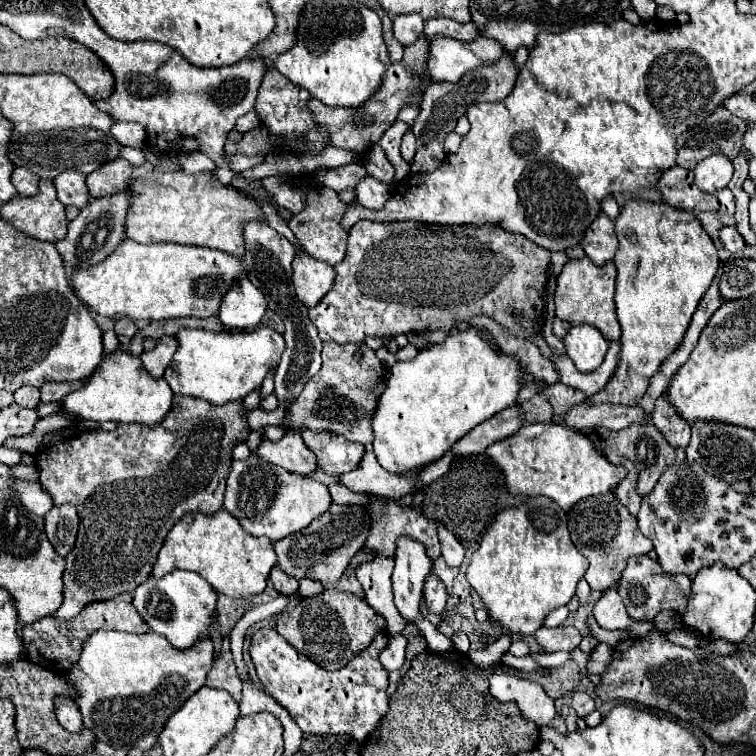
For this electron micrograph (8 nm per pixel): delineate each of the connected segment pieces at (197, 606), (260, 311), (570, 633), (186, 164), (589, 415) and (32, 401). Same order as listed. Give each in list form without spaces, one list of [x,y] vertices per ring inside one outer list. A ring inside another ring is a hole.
[[[175,570],[163,578],[145,580],[133,592],[133,606],[139,616],[149,624],[149,628],[165,636],[175,648],[191,648],[199,638],[209,636],[207,628],[211,624],[211,612],[215,610],[217,594],[209,584],[195,572]]]
[[[241,278],[231,290],[223,296],[219,308],[219,320],[225,326],[255,330],[267,310],[267,302],[263,294],[249,282],[249,278]]]
[[[559,626],[559,628],[539,628],[535,632],[535,640],[543,652],[571,652],[579,646],[581,634],[573,626]]]
[[[198,151],[181,153],[178,158],[181,166],[185,168],[185,172],[191,172],[191,174],[215,172],[215,168],[217,168],[215,162],[211,162],[206,155]]]
[[[575,404],[567,416],[563,418],[563,424],[575,430],[583,428],[609,428],[609,430],[621,430],[631,424],[649,424],[649,414],[645,414],[639,406],[629,408],[621,404]]]
[[[23,386],[15,392],[15,404],[21,408],[35,408],[39,404],[39,390],[31,386]]]

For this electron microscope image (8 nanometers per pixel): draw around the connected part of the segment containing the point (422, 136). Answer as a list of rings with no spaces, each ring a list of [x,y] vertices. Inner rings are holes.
[[[505,54],[499,60],[499,64],[483,66],[475,72],[469,72],[457,84],[429,84],[427,92],[423,96],[423,106],[413,124],[413,134],[417,136],[417,152],[411,162],[411,174],[429,174],[435,168],[439,168],[439,164],[447,158],[447,154],[443,150],[443,140],[445,140],[447,132],[451,132],[455,128],[455,122],[465,112],[467,104],[469,102],[471,104],[487,102],[487,100],[489,102],[505,100],[507,94],[511,92],[511,88],[515,86],[515,78],[517,78],[517,70],[513,64],[513,56]]]

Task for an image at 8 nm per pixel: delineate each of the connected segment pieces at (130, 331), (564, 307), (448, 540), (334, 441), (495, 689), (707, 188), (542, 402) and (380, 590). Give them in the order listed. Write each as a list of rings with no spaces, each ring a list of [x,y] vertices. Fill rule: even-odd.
[[[117,318],[115,320],[115,332],[117,334],[123,334],[127,338],[133,338],[135,332],[137,332],[137,326],[129,318]]]
[[[589,258],[569,260],[563,272],[557,276],[557,288],[553,294],[555,316],[569,322],[571,326],[577,326],[577,324],[595,326],[607,340],[619,340],[621,328],[615,316],[615,304],[613,304],[615,276],[617,276],[617,270],[613,262],[605,266],[595,266]]]
[[[439,524],[439,540],[441,540],[441,548],[443,548],[443,558],[447,562],[449,568],[459,568],[463,558],[465,558],[465,548],[459,544],[459,540],[449,532],[445,530],[441,524]]]
[[[303,430],[303,442],[311,452],[315,452],[319,470],[325,474],[345,474],[355,470],[365,448],[361,444],[353,444],[343,436],[335,434],[313,434],[311,430]]]
[[[501,671],[491,675],[489,684],[489,691],[494,698],[504,702],[506,696],[506,700],[517,702],[527,720],[535,722],[537,726],[551,724],[555,716],[555,706],[539,684]]]
[[[709,156],[695,166],[695,184],[703,192],[719,192],[719,188],[727,188],[733,176],[733,164],[723,156]]]
[[[535,394],[531,400],[521,402],[521,408],[525,412],[527,422],[551,422],[553,408],[541,394]]]
[[[375,558],[373,562],[363,562],[357,566],[355,576],[363,584],[365,600],[385,616],[389,634],[399,634],[407,622],[399,616],[395,604],[393,604],[393,592],[391,592],[391,572],[393,572],[393,560],[391,558]]]

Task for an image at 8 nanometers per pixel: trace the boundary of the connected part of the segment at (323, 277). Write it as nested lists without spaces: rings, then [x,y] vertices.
[[[299,252],[293,260],[293,284],[297,290],[297,298],[307,306],[313,308],[319,304],[319,300],[331,290],[331,284],[335,282],[335,270],[321,262],[311,258],[305,252]]]

